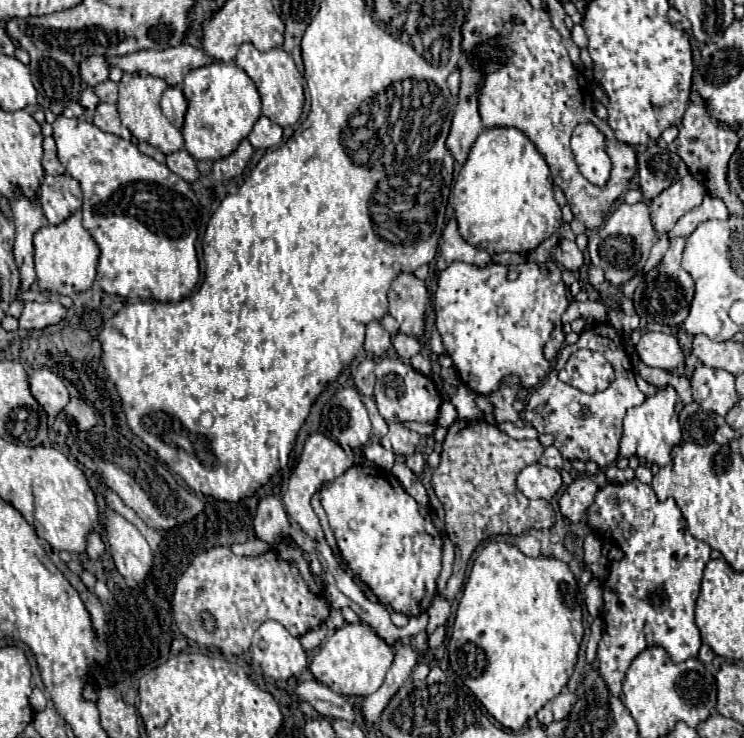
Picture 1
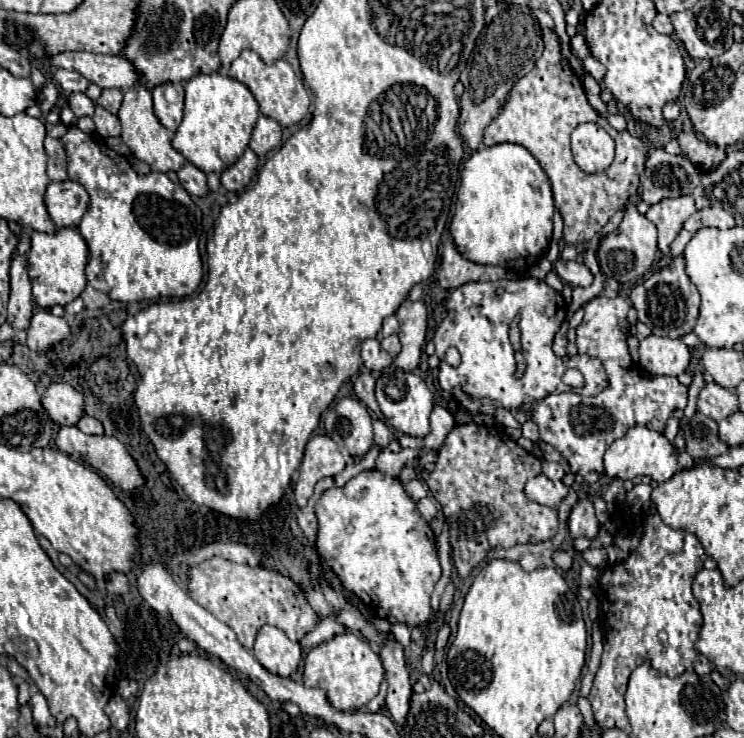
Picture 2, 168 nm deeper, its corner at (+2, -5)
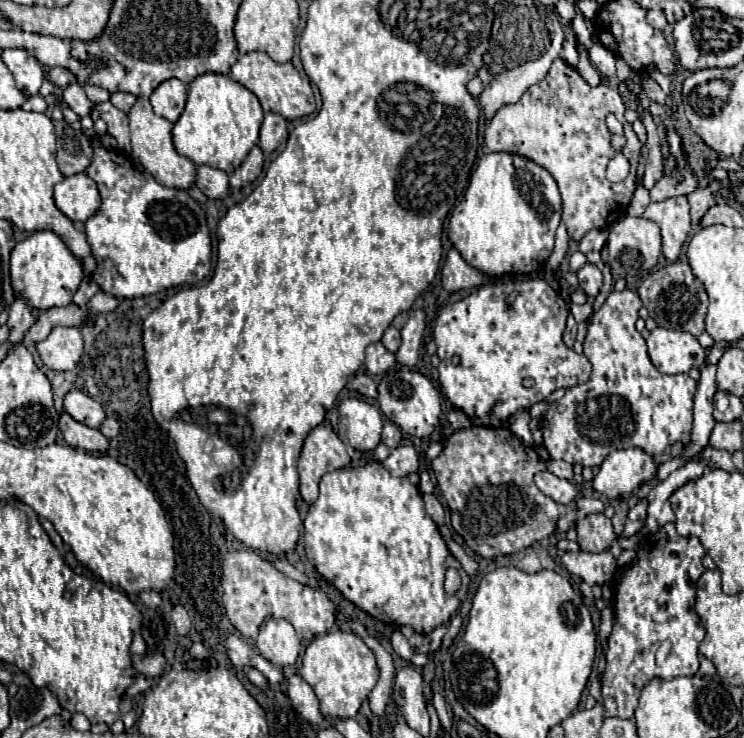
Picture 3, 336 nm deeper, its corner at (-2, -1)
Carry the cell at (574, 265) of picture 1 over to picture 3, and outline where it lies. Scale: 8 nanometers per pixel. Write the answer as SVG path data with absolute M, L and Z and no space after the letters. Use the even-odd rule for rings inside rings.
M587 263L585 267L581 267L577 271L577 277L579 277L579 287L587 295L591 295L591 297L597 297L599 295L601 287L603 287L603 275L601 275L601 271L595 265Z

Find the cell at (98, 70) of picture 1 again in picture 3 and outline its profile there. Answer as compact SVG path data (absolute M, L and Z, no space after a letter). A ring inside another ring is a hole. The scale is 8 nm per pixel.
M51 67L49 73L47 73L47 79L49 79L53 85L59 85L59 87L67 87L67 85L73 81L71 73L69 73L67 69L63 69L63 67Z

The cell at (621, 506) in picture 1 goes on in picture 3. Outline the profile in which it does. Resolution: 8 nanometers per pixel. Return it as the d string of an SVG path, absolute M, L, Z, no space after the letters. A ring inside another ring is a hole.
M667 523L653 535L655 545L641 547L637 551L635 565L629 565L621 571L621 577L615 583L615 623L609 635L609 651L607 651L607 667L603 675L603 707L605 717L623 717L633 719L639 691L655 677L659 679L675 679L681 675L697 675L699 669L699 653L697 647L705 637L703 625L695 613L695 589L697 579L703 575L705 567L701 559L705 557L705 549L697 537L681 537L675 531L673 523Z

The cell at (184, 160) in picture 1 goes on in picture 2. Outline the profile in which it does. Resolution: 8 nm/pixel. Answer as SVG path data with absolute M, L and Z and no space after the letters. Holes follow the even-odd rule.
M185 163L179 171L177 171L177 177L179 177L179 183L183 183L183 187L191 193L191 195L205 195L209 189L207 189L207 179L205 179L205 173L201 169L197 169L195 165L191 163Z

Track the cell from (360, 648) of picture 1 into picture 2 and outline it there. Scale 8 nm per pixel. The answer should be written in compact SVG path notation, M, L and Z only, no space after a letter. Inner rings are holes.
M351 631L335 635L331 641L313 647L305 657L303 683L307 687L325 689L327 697L331 699L331 705L341 711L355 711L367 705L379 693L383 677L385 671L379 655L369 647L369 643L363 637Z

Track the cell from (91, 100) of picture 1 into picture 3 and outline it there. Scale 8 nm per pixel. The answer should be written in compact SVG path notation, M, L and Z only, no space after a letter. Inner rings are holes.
M73 83L73 85L67 85L63 89L63 101L79 115L79 117L85 117L87 113L91 113L91 107L93 103L87 99L83 87L79 83Z

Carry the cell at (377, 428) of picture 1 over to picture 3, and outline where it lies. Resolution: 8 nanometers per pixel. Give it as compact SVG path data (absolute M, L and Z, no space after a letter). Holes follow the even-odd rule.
M387 421L387 423L383 425L383 437L381 437L381 441L383 441L389 449L395 449L395 447L401 443L401 439L403 439L401 429L399 429L395 423Z

